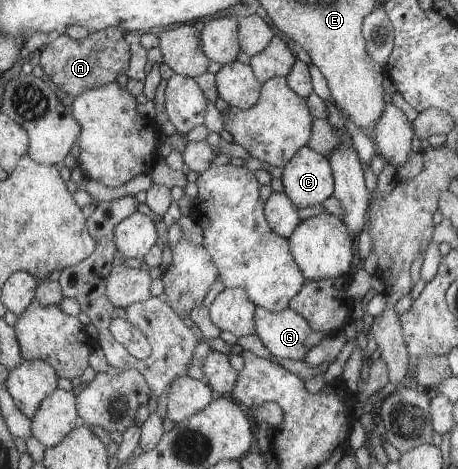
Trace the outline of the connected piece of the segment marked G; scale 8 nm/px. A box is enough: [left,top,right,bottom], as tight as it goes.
[255,307,326,360]

